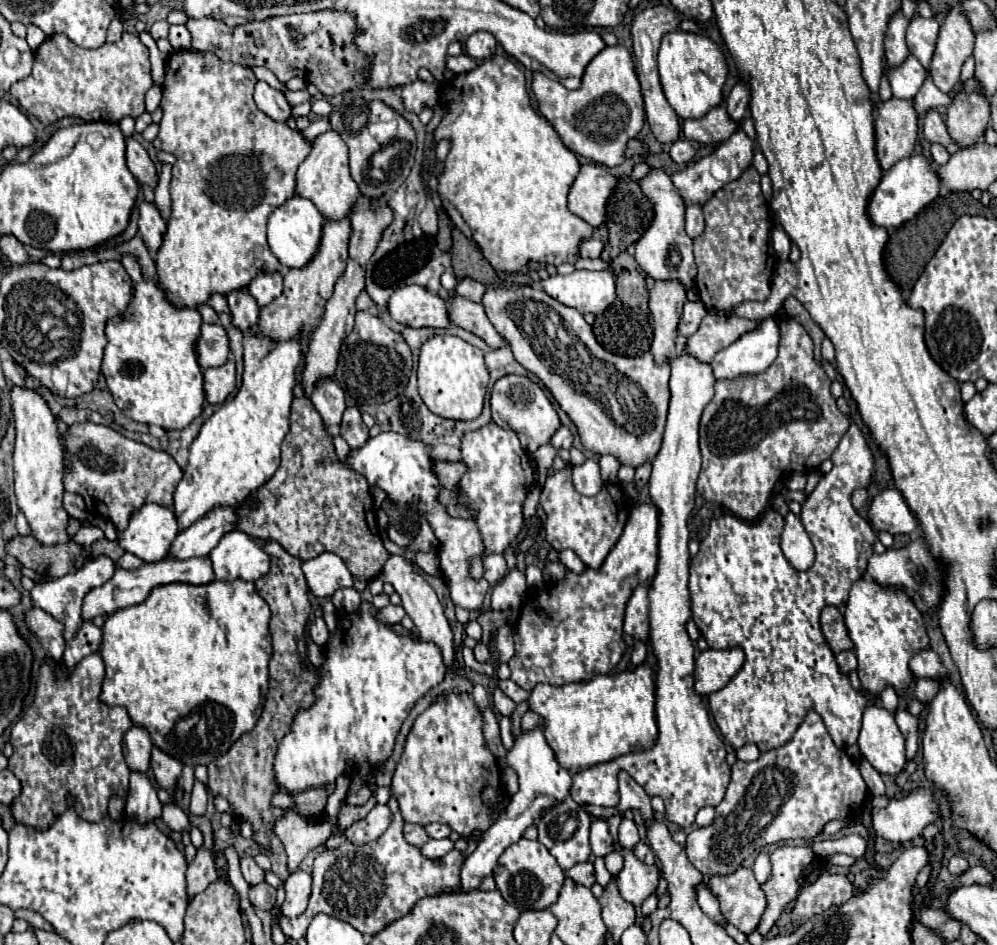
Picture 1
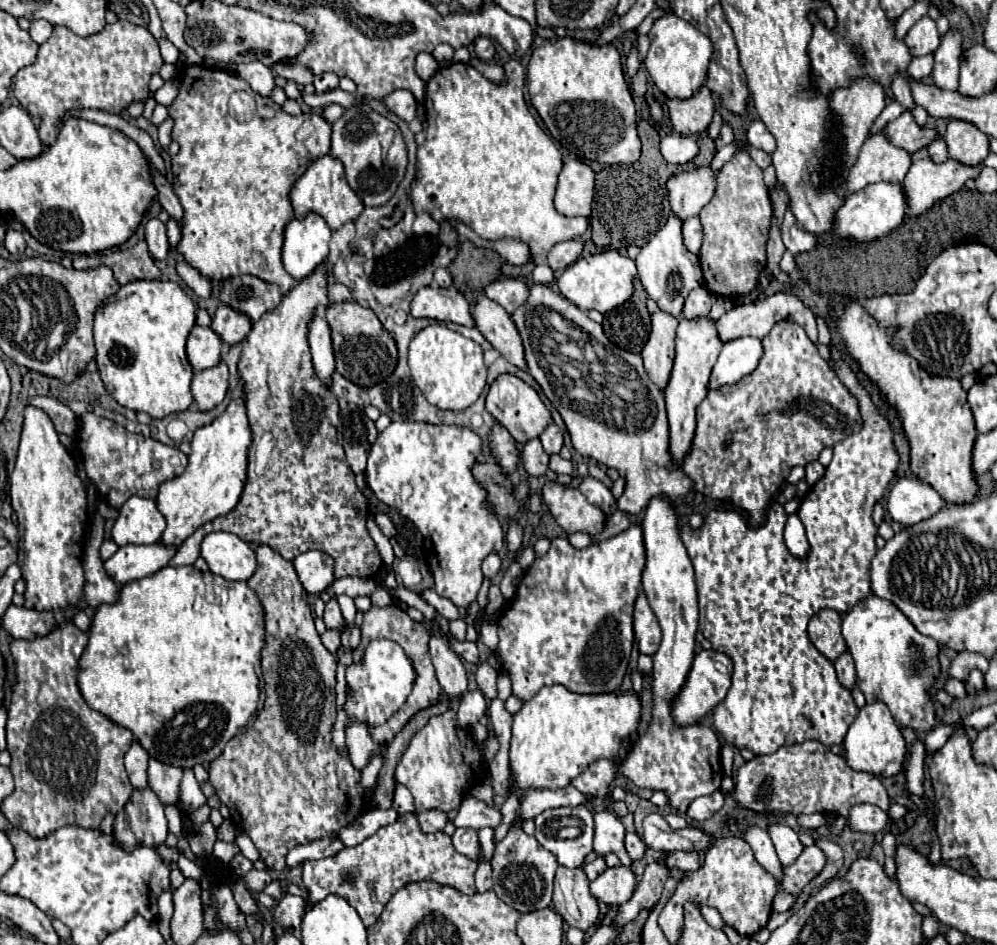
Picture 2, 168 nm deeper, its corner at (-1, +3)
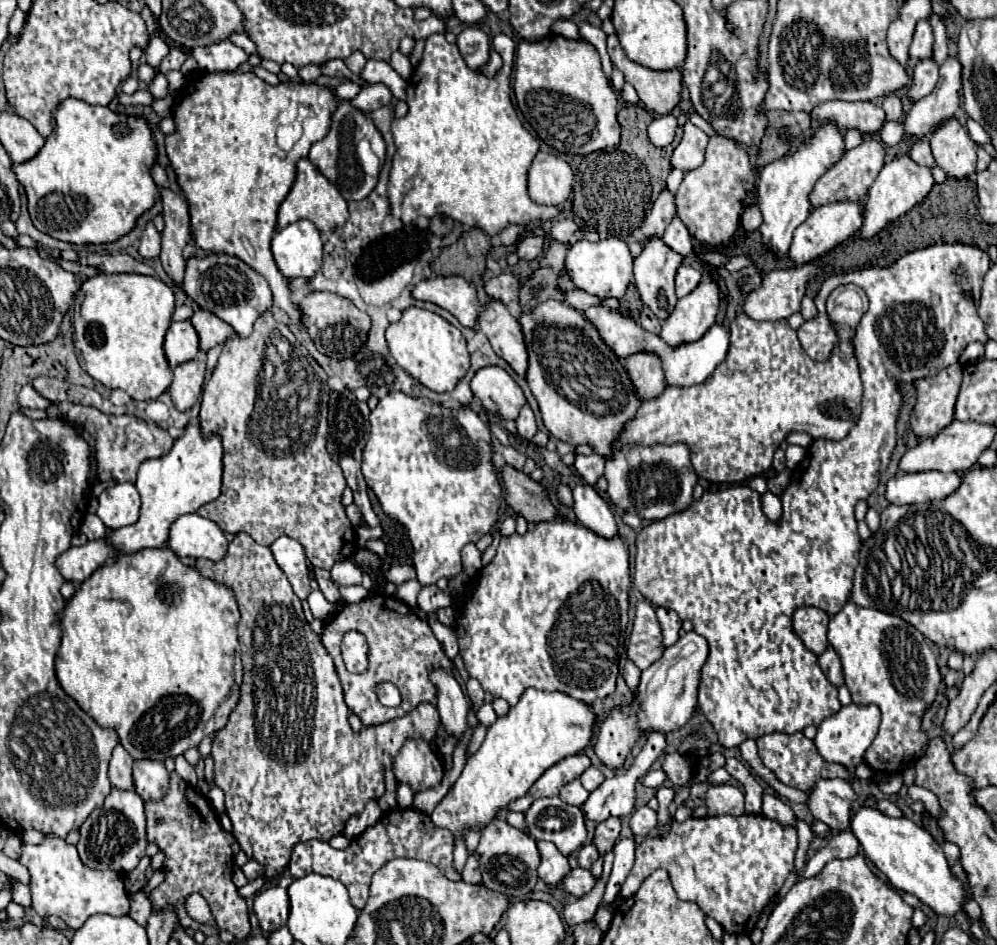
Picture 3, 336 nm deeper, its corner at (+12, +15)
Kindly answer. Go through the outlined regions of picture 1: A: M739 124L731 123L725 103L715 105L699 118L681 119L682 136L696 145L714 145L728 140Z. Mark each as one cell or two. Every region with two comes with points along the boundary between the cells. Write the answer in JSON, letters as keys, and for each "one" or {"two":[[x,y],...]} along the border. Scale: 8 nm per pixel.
{"A":"one"}

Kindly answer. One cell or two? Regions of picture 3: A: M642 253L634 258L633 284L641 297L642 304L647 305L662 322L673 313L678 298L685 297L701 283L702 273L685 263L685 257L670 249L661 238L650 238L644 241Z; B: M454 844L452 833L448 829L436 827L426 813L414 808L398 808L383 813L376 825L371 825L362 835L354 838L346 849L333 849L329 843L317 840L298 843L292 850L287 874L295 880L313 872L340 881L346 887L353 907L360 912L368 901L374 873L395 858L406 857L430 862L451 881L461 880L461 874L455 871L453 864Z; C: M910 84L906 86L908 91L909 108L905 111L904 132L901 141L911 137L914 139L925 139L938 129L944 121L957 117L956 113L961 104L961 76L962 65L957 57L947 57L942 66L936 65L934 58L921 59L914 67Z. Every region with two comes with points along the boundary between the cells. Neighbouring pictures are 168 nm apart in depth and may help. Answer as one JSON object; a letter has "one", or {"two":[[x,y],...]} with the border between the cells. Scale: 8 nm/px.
{"A":{"two":[[684,263],[676,270],[674,275],[674,292],[677,298]]},"B":"one","C":{"two":[[939,66],[937,82],[933,89],[921,99],[910,104]]}}

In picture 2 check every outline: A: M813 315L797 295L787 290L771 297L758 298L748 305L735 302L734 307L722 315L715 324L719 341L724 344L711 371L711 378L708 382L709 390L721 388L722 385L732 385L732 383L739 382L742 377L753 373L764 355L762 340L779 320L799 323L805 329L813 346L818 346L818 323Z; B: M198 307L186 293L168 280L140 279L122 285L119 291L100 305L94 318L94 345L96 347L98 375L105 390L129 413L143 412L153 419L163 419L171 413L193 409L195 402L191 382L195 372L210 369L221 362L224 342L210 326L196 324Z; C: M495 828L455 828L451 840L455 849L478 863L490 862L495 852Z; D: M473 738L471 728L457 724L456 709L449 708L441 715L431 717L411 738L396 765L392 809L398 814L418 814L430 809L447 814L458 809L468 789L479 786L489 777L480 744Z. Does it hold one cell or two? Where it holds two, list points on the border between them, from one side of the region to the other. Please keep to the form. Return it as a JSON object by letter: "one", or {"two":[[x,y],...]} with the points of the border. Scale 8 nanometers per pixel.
{"A":{"two":[[761,340],[755,336],[748,335],[739,336],[724,343]]},"B":{"two":[[196,324],[188,333],[185,342],[188,362],[195,371]]},"C":{"two":[[477,830],[476,834],[479,845],[477,860]]},"D":{"two":[[396,784],[402,784],[410,792],[414,812]]}}

